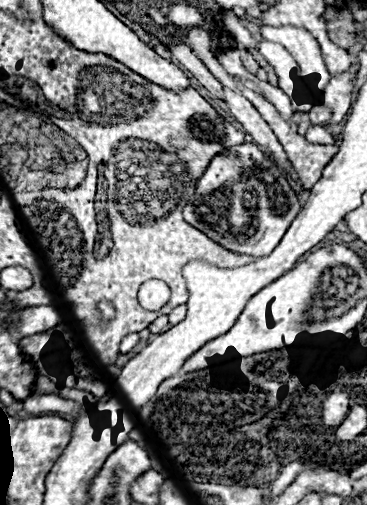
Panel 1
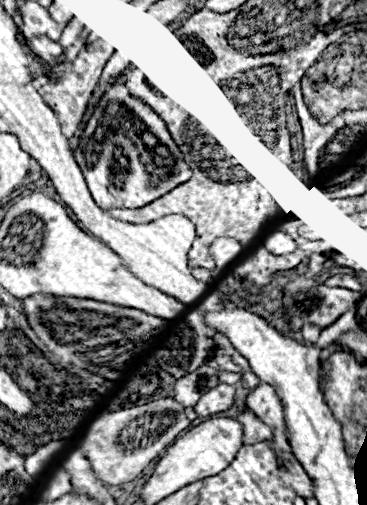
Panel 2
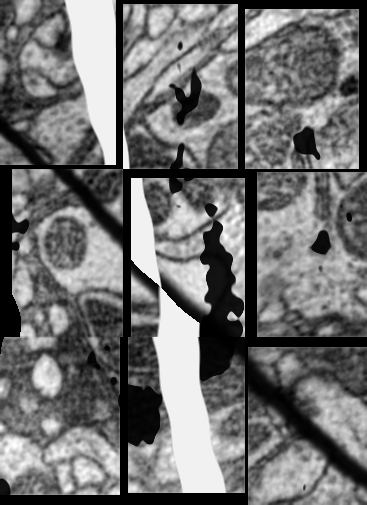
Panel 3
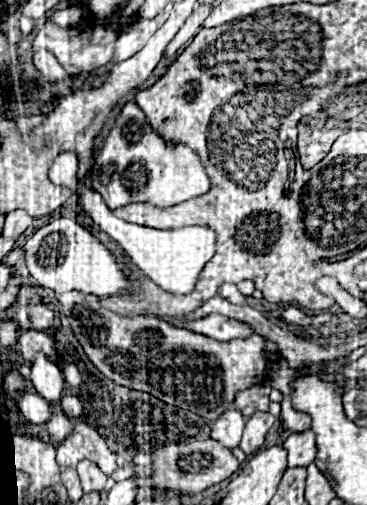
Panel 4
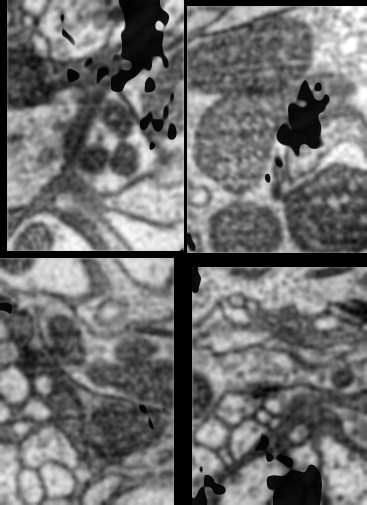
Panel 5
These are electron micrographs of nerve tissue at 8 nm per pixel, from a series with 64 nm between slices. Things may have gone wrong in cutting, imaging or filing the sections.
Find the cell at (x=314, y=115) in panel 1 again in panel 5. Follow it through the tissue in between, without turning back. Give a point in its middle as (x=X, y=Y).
(x=40, y=47)

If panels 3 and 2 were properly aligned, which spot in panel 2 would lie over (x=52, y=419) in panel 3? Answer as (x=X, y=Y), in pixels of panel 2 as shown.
(x=28, y=432)

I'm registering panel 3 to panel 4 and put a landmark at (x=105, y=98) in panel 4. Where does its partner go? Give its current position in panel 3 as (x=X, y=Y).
(x=80, y=108)

